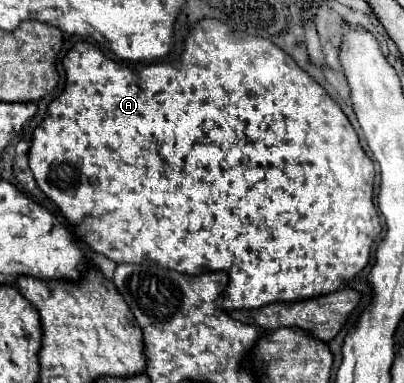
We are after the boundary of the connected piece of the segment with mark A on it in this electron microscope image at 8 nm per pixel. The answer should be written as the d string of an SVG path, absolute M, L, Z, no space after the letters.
M202 19L190 29L184 51L176 61L128 67L128 63L108 59L92 43L78 41L62 59L62 67L66 71L64 91L48 105L48 117L34 129L28 161L38 187L58 205L76 237L84 239L94 251L116 263L144 263L150 259L180 273L226 271L230 277L226 295L216 300L222 309L258 309L274 301L288 303L326 295L344 287L368 265L372 241L382 231L372 191L374 165L366 157L354 127L334 99L302 71L288 53L268 39L230 31L228 27L224 29L224 23L218 19Z

